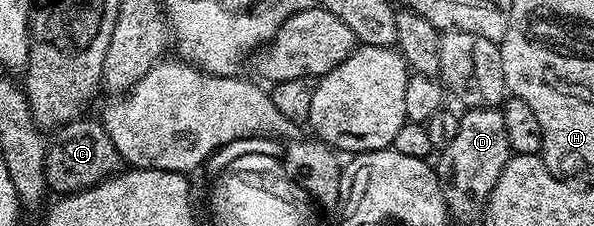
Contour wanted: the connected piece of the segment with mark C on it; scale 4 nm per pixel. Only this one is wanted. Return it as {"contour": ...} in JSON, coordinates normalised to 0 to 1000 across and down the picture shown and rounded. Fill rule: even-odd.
{"contour":[[[146,513],[128,522],[84,597],[76,690],[76,796],[88,863],[131,858],[135,841],[148,841],[152,823],[202,765],[204,704],[190,619],[184,619],[184,584],[172,535],[152,540],[150,527]]]}

